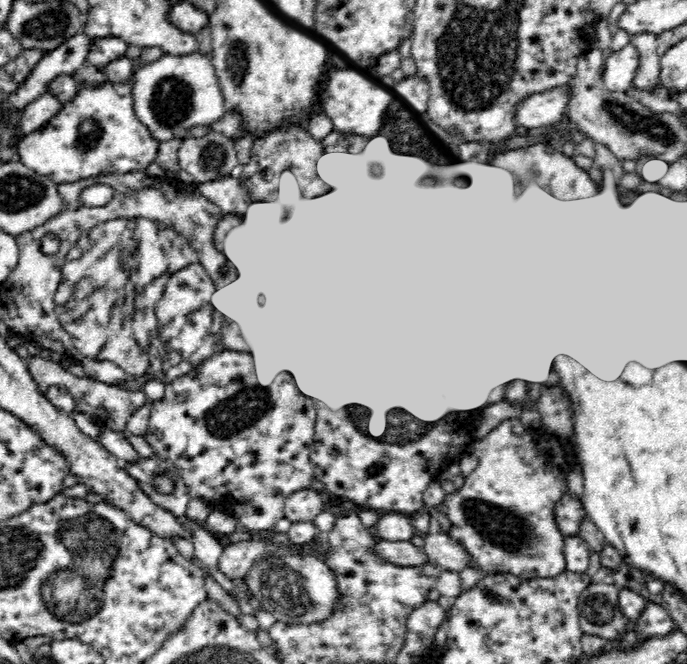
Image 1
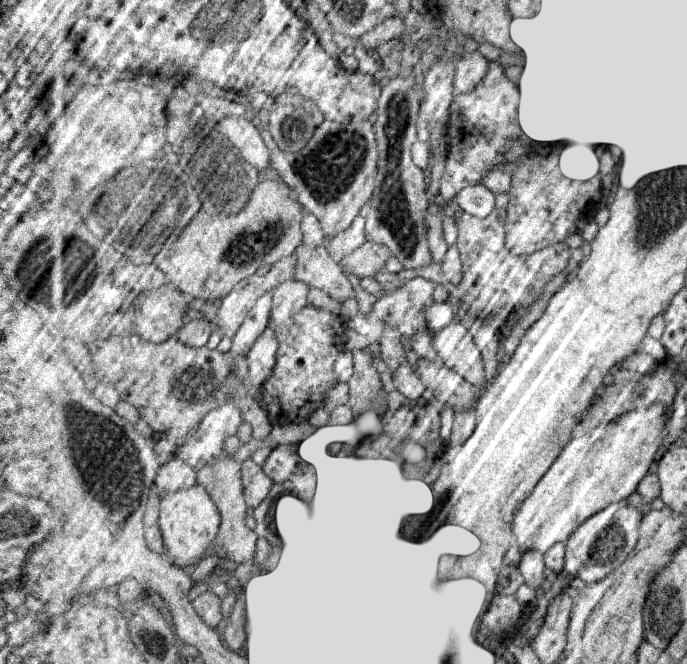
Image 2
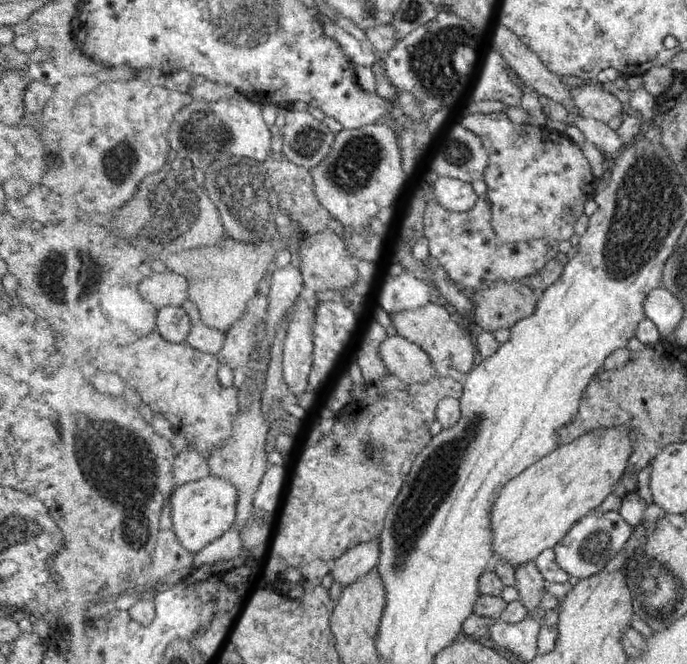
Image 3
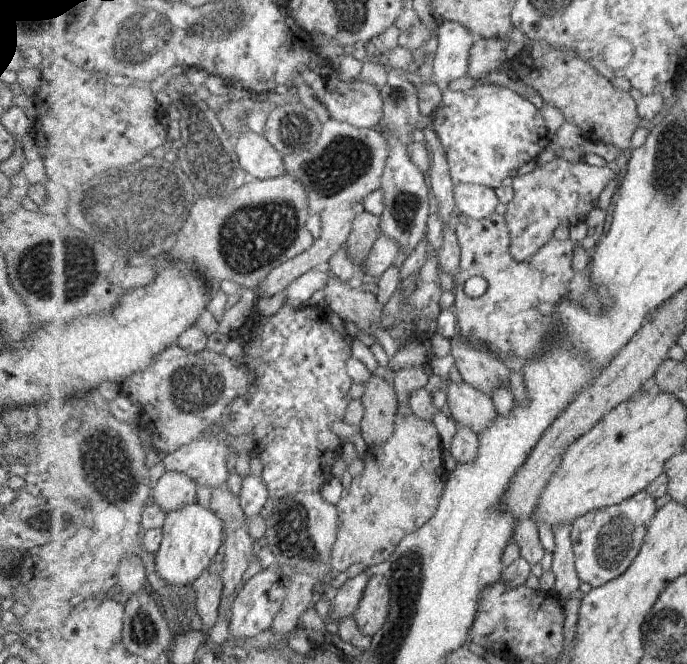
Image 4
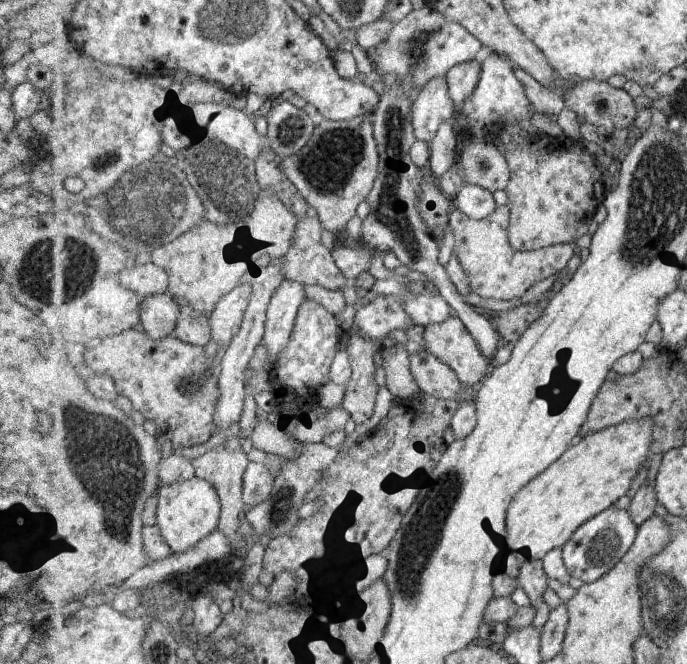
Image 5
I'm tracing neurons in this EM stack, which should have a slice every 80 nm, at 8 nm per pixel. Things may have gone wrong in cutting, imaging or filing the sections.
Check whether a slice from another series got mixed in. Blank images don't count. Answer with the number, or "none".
1

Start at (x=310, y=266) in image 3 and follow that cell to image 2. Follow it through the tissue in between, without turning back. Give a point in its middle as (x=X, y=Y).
(x=316, y=268)

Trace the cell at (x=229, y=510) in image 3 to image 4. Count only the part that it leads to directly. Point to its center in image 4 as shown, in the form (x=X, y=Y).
(x=193, y=535)

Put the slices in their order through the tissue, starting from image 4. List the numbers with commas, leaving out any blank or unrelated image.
4, 2, 5, 3

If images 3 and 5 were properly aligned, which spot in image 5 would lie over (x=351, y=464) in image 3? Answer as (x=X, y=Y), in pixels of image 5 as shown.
(x=368, y=471)

